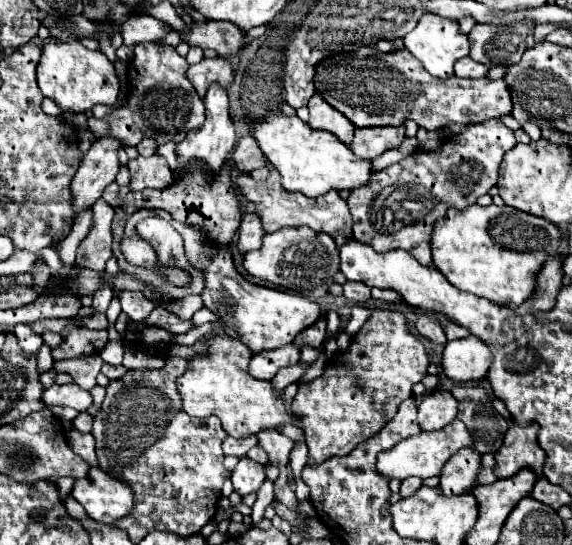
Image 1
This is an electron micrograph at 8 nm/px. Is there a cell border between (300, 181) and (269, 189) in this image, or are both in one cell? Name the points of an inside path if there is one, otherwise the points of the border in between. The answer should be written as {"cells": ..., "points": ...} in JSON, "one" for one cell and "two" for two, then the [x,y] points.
{"cells":"two","points":[[274,170],[280,173],[282,186],[288,192],[300,193],[313,199],[330,193],[330,190],[337,190],[339,192]]}

